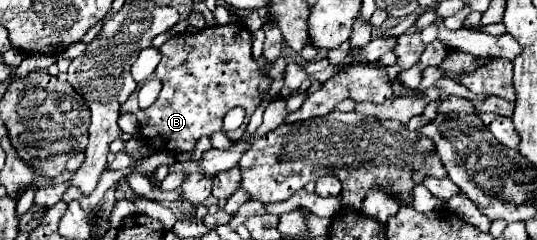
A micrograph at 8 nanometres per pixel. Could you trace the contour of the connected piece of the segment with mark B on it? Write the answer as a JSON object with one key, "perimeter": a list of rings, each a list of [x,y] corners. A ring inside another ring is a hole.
{"perimeter":[[[245,23],[215,25],[191,35],[173,35],[159,47],[161,63],[151,75],[151,79],[159,79],[163,83],[159,97],[151,107],[139,109],[139,84],[123,103],[119,113],[131,113],[137,117],[139,137],[145,147],[169,155],[191,151],[199,137],[223,131],[225,113],[237,105],[245,109],[247,115],[243,123],[247,125],[255,107],[261,103],[263,91],[267,91],[271,85],[271,79],[259,71],[251,55],[251,43],[253,35]]]}

